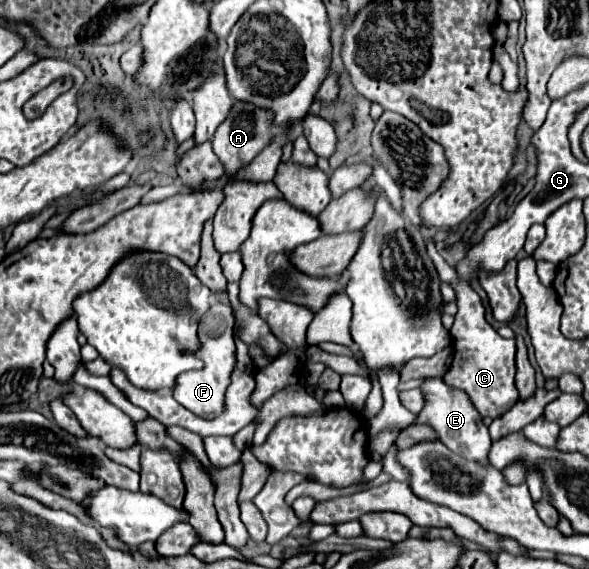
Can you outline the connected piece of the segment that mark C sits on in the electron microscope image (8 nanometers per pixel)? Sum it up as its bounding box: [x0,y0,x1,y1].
[428,241,518,419]

